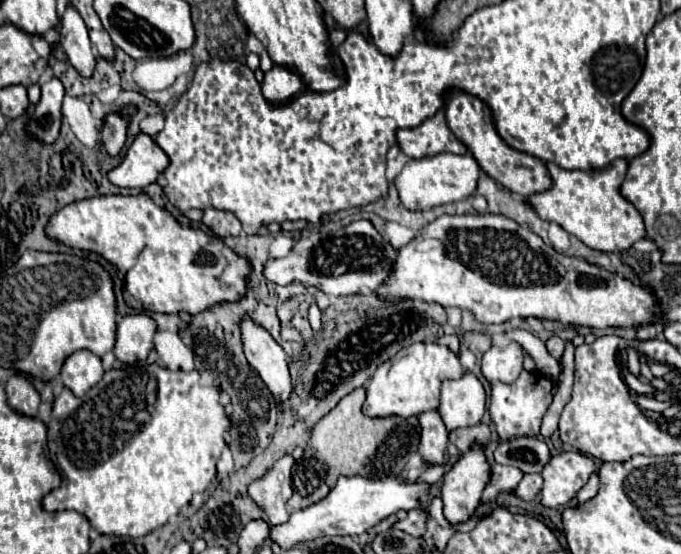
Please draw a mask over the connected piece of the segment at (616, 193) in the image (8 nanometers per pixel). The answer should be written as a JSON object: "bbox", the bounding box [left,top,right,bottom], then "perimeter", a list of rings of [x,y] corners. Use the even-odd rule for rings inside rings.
{"bbox":[528,159,646,253],"perimeter":[[[616,159],[604,169],[594,171],[568,171],[556,163],[546,163],[554,179],[554,187],[530,197],[528,205],[546,221],[562,225],[568,233],[576,235],[592,249],[606,253],[628,251],[636,241],[646,237],[646,227],[638,209],[620,193],[624,175],[628,171],[626,159]]]}

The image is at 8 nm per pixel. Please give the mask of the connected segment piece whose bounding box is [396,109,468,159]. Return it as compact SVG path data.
M442 109L434 117L422 121L418 127L400 129L396 137L400 149L410 159L434 157L438 153L458 153L458 155L468 153L466 145L462 145L462 141L458 141L456 135L446 125L446 115Z

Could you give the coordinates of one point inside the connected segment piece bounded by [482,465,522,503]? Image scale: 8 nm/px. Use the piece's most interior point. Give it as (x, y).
(503, 478)

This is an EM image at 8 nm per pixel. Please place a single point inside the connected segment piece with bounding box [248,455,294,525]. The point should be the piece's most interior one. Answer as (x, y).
(271, 492)

